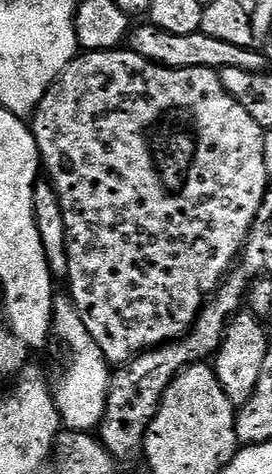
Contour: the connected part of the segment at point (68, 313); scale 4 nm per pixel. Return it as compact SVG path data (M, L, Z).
M57 292L53 295L52 333L69 353L69 367L66 368L61 383L55 386L55 401L57 411L61 413L62 427L67 430L96 431L107 408L111 366L106 362L103 352L99 352L99 344L95 344L91 332L87 332L87 324L83 324L83 316L79 316L79 308L75 308L68 293Z

